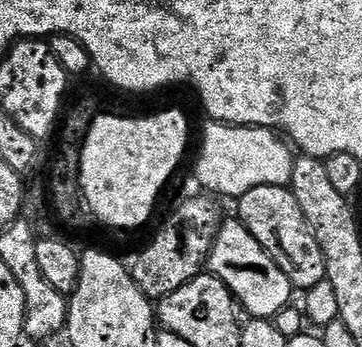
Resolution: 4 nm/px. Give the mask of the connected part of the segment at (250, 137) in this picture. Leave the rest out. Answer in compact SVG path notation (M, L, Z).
M215 122L209 125L204 136L204 152L196 168L196 176L204 187L201 189L219 197L239 198L252 188L289 185L294 156L271 129Z

